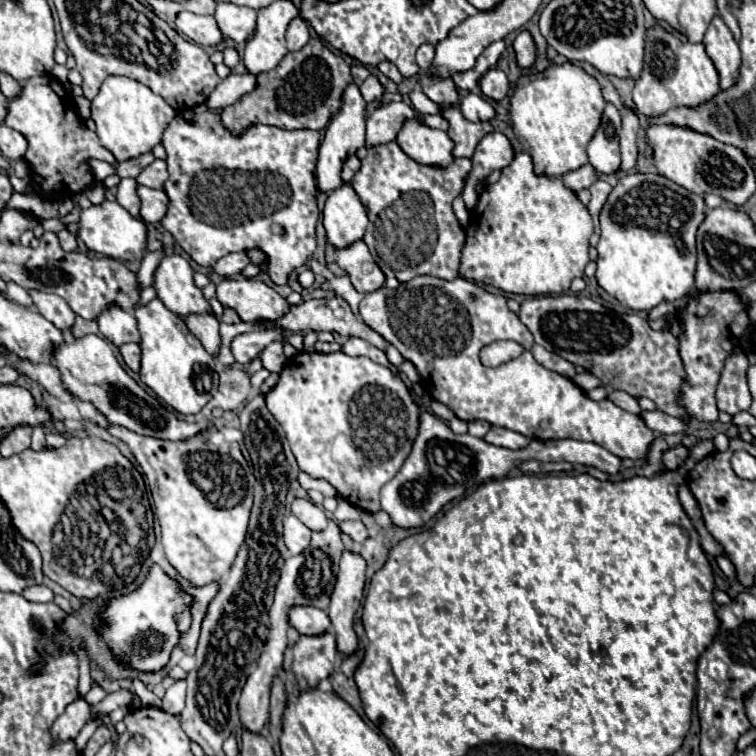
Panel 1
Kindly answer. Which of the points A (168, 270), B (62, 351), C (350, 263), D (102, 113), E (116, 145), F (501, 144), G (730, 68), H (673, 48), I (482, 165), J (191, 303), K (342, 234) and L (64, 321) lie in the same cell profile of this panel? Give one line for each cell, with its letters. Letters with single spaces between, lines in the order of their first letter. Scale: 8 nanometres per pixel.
A J
B
C
D E
F I
G
H
K
L

